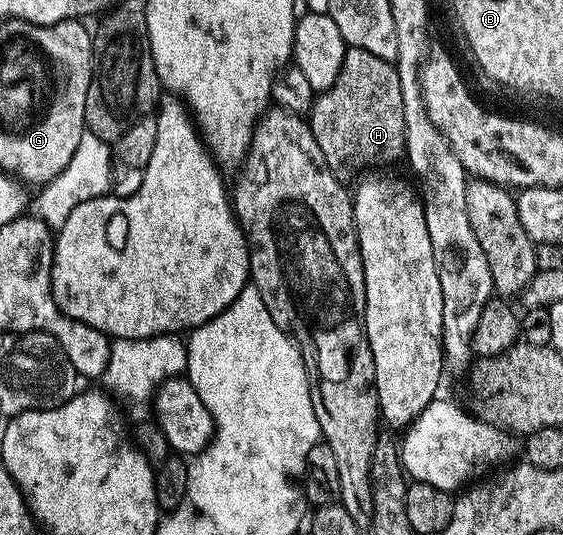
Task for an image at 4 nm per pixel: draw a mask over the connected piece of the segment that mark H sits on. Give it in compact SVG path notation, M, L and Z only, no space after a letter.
M348 47L335 84L314 97L307 121L319 152L335 172L400 159L405 152L405 124L396 65L363 48Z

